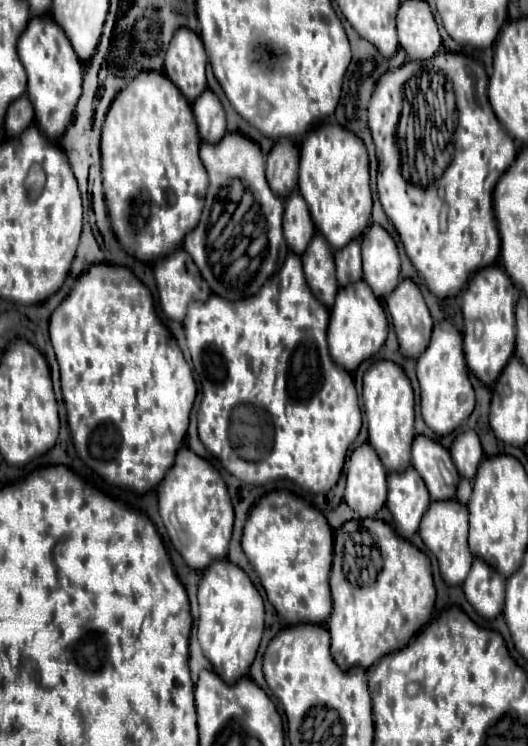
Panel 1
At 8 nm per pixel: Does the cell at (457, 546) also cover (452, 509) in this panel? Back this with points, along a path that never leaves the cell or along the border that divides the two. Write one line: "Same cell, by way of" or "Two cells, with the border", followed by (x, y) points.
Same cell, by way of (461, 535)

